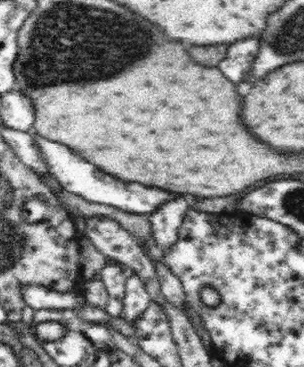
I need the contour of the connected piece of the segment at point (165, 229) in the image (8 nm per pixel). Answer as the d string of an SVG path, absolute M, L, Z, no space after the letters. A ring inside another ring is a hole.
M175 196L166 200L158 210L149 214L152 232L157 240L157 245L163 251L167 245L174 244L178 236L178 228L183 223L184 215L191 208L190 196Z

